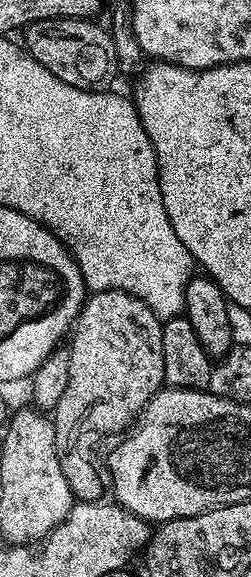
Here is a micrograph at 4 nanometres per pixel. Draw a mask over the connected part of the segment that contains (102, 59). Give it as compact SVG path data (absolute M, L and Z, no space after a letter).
M47 18L46 21L34 21L23 29L23 45L28 54L63 83L71 87L82 88L83 90L99 90L111 85L111 80L117 77L119 66L117 64L117 53L114 51L112 34L105 31L96 21L83 18Z

